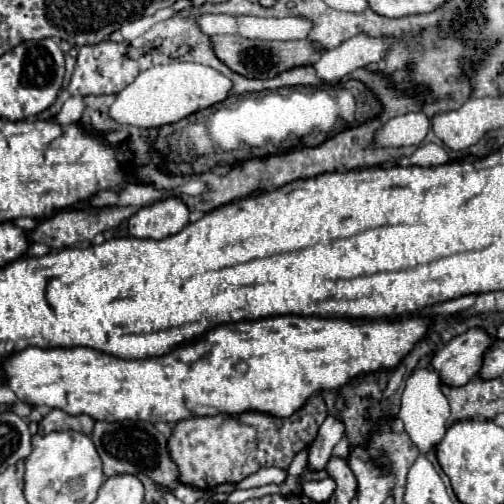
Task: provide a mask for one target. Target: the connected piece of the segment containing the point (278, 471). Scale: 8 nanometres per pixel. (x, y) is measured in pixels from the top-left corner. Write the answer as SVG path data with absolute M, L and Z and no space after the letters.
M260 468L258 472L246 476L244 480L240 480L238 484L234 484L236 488L256 488L256 486L266 486L266 484L282 484L286 480L288 472L282 468Z

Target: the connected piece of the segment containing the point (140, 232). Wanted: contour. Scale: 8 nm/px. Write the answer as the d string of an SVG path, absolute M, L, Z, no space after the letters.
M164 198L156 204L140 208L128 222L128 230L134 238L166 238L180 232L188 224L188 206L176 198Z

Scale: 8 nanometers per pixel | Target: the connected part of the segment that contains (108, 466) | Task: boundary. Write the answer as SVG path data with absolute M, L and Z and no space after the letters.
M98 420L92 434L92 442L96 444L96 450L102 458L104 464L104 474L114 476L114 474L146 474L154 482L174 490L182 482L178 480L178 466L170 458L168 452L168 438L160 434L152 422L134 422L134 420L124 420L124 422L102 422Z

